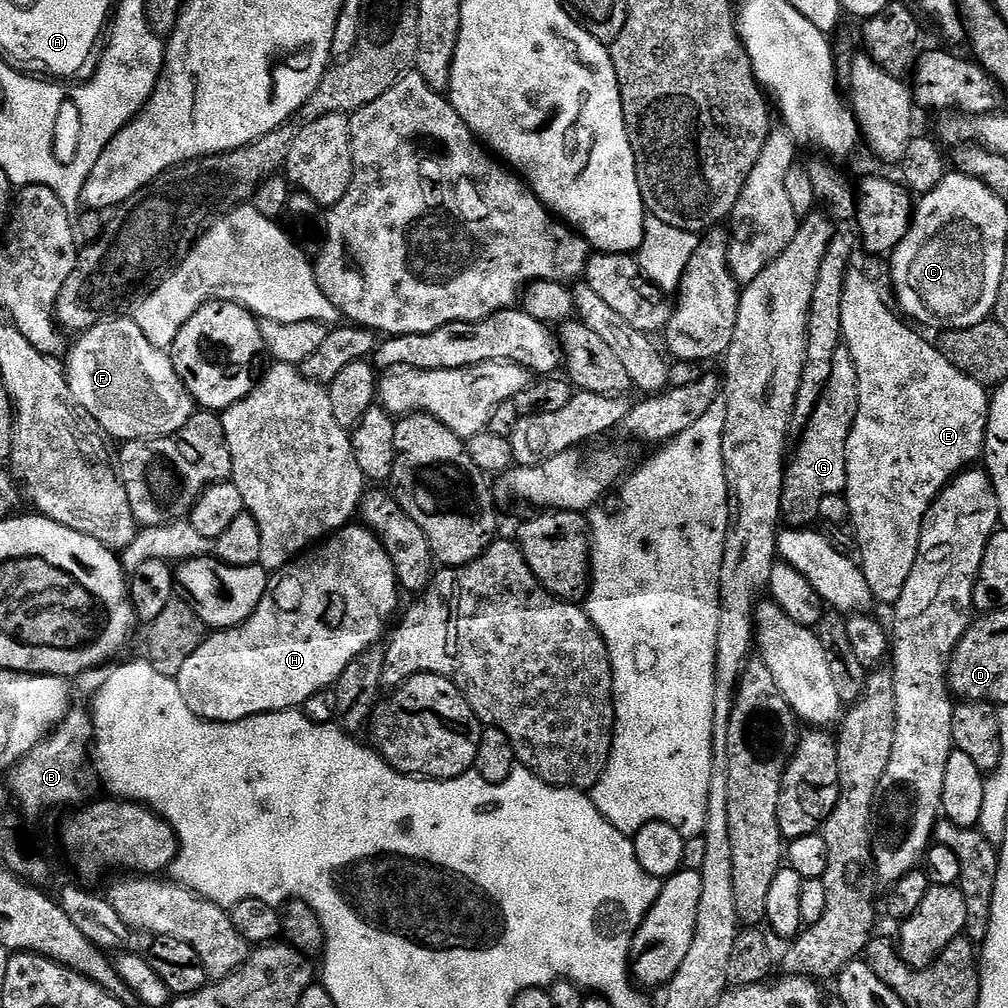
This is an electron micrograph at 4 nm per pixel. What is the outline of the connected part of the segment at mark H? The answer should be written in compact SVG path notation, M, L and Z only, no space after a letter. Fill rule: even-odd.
M364 526L352 527L341 528L339 532L327 537L319 546L313 547L307 554L293 560L277 575L281 576L277 578L276 585L261 598L257 608L255 605L251 609L250 615L244 623L238 624L236 628L216 630L205 635L204 639L200 641L200 645L194 650L194 654L190 654L190 658L186 658L186 662L182 662L182 670L174 679L176 685L180 687L181 694L184 695L184 701L188 703L190 710L196 716L200 716L204 720L213 720L216 724L229 724L267 712L290 712L299 709L301 707L299 698L296 696L284 697L284 692L309 692L310 695L316 696L323 688L331 689L339 675L346 670L346 666L350 665L350 662L354 662L364 652L380 644L378 642L380 635L384 632L384 623L391 618L392 611L396 608L397 580L392 568L392 561L382 549L376 534ZM252 692L264 692L260 704L254 705L253 708Z

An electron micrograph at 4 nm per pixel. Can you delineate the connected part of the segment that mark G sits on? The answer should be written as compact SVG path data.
M841 346L832 359L832 373L828 383L824 385L824 392L820 396L820 401L816 404L816 409L812 414L812 419L808 421L807 428L799 437L800 445L796 448L796 457L791 457L784 473L784 493L780 503L781 513L796 516L799 512L815 509L820 501L828 496L839 496L846 486L846 442L852 429L852 418L856 415L856 367L854 366L848 349Z

